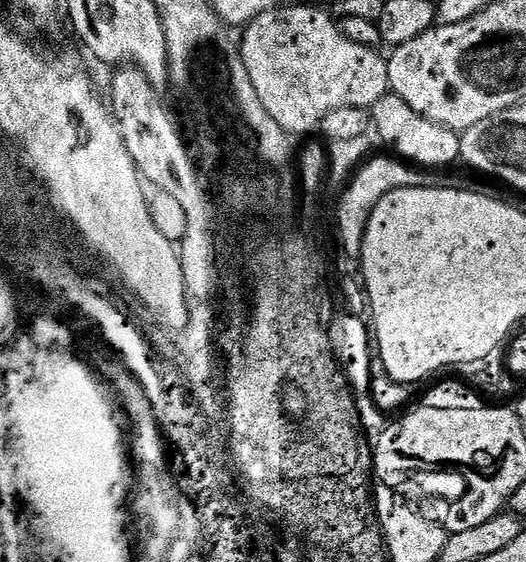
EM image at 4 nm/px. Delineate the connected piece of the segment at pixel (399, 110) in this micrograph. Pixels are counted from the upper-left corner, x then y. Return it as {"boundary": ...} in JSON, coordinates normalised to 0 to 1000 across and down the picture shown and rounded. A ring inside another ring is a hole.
{"boundary":[[[730,169],[703,196],[707,222],[722,240],[724,256],[740,254],[747,262],[743,267],[778,292],[797,294],[806,301],[844,301],[850,299],[844,297],[850,290],[876,281],[876,242],[869,235],[787,201],[787,194],[779,194],[779,187],[772,187],[772,180],[764,180],[755,169]]]}

